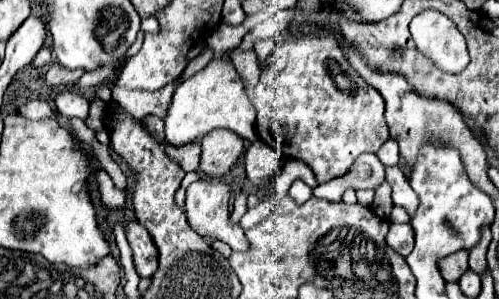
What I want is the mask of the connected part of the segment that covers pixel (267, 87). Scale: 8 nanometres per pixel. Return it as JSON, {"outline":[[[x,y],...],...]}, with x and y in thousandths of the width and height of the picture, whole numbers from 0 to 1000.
{"outline":[[[587,120],[575,127],[563,154],[551,161],[547,187],[523,214],[523,268],[507,301],[507,355],[515,368],[515,421],[535,388],[535,421],[543,441],[559,441],[563,475],[555,488],[567,528],[611,542],[635,589],[635,609],[659,609],[667,595],[691,589],[707,542],[727,515],[752,515],[764,482],[780,462],[780,435],[772,415],[772,341],[747,288],[739,288],[711,227],[687,187],[687,167],[671,120]]]}

